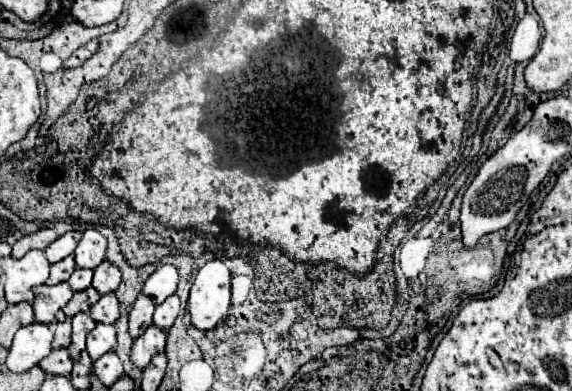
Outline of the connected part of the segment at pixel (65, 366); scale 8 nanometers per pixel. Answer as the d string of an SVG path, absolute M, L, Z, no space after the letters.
M54 349L48 357L44 357L38 363L48 375L70 375L72 371L72 359L68 355L68 349Z

